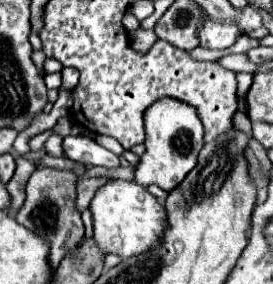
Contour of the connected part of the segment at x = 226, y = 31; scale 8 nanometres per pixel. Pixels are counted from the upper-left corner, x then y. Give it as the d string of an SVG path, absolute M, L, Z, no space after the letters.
M207 18L203 28L199 30L199 40L201 40L201 46L205 46L205 48L225 50L231 44L235 44L237 38L239 38L239 26L237 24L215 22L211 18Z

